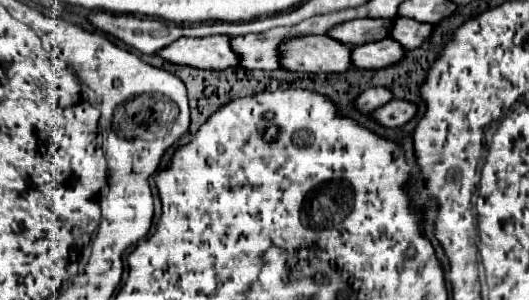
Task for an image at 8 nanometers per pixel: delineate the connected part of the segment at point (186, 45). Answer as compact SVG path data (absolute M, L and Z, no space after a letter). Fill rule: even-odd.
M227 35L203 37L203 39L177 39L171 47L159 51L159 55L177 65L191 65L199 69L229 69L239 67L239 55L231 47L231 39Z

